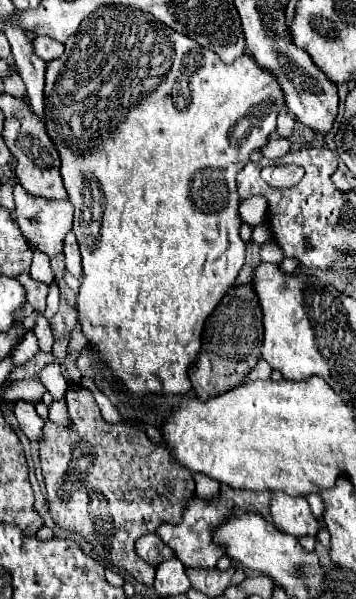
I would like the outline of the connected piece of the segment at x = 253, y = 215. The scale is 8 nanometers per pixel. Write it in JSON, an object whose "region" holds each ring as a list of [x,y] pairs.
{"region":[[[250,196],[240,204],[242,222],[250,224],[252,228],[264,220],[264,210],[268,208],[268,200],[264,196]]]}

